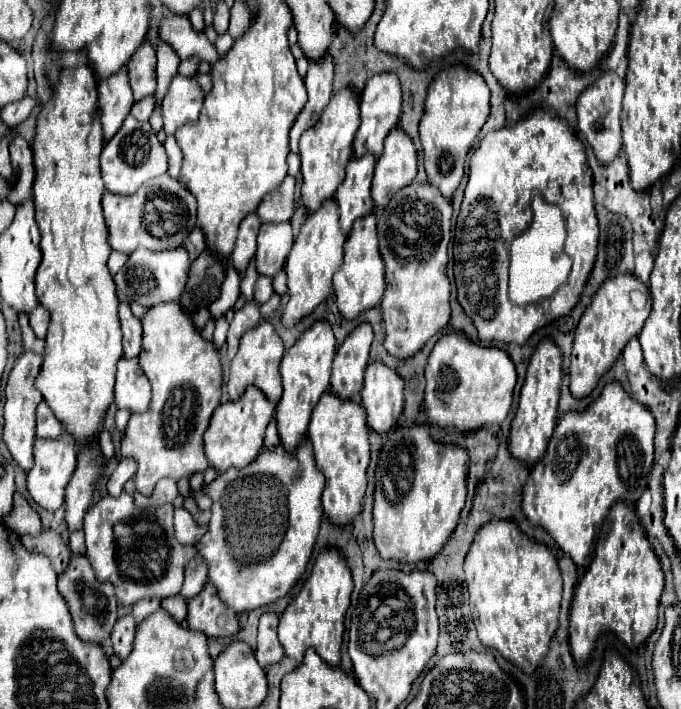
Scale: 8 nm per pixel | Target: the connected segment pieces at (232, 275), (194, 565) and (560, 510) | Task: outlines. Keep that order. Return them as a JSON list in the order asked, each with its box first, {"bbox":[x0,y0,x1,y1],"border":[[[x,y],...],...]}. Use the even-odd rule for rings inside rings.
[{"bbox":[210,265,240,319],"border":[[[230,265],[230,267],[228,267],[228,275],[226,275],[226,279],[224,279],[224,283],[222,283],[220,297],[216,299],[216,303],[210,305],[212,317],[216,319],[216,317],[224,315],[230,307],[234,307],[238,295],[240,295],[240,273],[238,273],[238,269],[234,269],[234,267]]]},{"bbox":[180,559,204,601],"border":[[[194,559],[186,565],[184,569],[184,583],[182,583],[182,589],[180,589],[180,597],[190,601],[192,597],[196,597],[202,587],[204,587],[204,563],[200,563],[200,559]]]},{"bbox":[522,381,656,567],"border":[[[612,381],[588,409],[568,411],[558,419],[546,455],[530,469],[522,489],[522,511],[534,525],[544,527],[578,567],[588,565],[588,557],[592,557],[592,547],[610,507],[620,499],[628,505],[636,505],[640,493],[646,489],[654,455],[654,431],[656,425],[652,413],[632,399],[618,381]]]}]

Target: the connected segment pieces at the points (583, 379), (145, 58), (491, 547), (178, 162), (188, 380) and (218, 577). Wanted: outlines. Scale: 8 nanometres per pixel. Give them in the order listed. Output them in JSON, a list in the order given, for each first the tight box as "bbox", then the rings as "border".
[{"bbox":[570,275,650,397],"border":[[[614,275],[600,285],[574,335],[570,359],[570,391],[574,397],[586,397],[596,387],[598,379],[614,365],[630,337],[640,333],[644,321],[650,315],[650,305],[650,287],[636,275]]]},{"bbox":[128,43,156,101],"border":[[[142,43],[128,61],[128,77],[134,101],[154,95],[156,91],[156,53],[150,43]]]},{"bbox":[464,519,562,673],"border":[[[490,519],[474,535],[474,541],[464,559],[466,585],[470,593],[472,619],[478,631],[478,637],[484,645],[496,649],[504,659],[518,665],[524,673],[532,673],[544,659],[548,643],[558,629],[558,609],[562,599],[562,577],[556,563],[556,557],[544,543],[532,541],[526,537],[518,525],[510,519]]]},{"bbox":[164,137,182,179],"border":[[[168,137],[164,143],[164,147],[166,153],[168,153],[167,174],[176,179],[180,175],[180,169],[182,169],[182,151],[176,145],[176,139],[174,137]]]},{"bbox":[120,303,222,495],"border":[[[164,303],[150,307],[142,319],[142,349],[140,349],[140,367],[144,375],[148,377],[152,385],[152,403],[148,413],[144,415],[132,415],[128,429],[124,433],[122,445],[120,445],[120,457],[122,459],[134,459],[138,465],[136,471],[136,489],[142,495],[150,495],[154,491],[154,485],[160,479],[182,479],[192,473],[204,473],[208,467],[208,461],[204,457],[204,445],[202,435],[210,423],[210,417],[214,409],[220,403],[220,391],[222,391],[222,365],[220,365],[220,353],[214,345],[214,341],[206,341],[202,337],[202,329],[194,325],[192,313],[184,311],[178,303]]]},{"bbox":[194,439,324,615],"border":[[[302,439],[296,451],[288,451],[284,445],[262,449],[260,455],[244,469],[230,467],[228,471],[220,473],[210,485],[202,487],[204,495],[212,499],[212,517],[204,537],[200,539],[200,543],[194,545],[194,551],[196,557],[206,563],[208,583],[216,587],[220,601],[236,615],[260,609],[284,597],[302,577],[310,561],[324,515],[322,489],[324,475],[316,471],[316,463],[312,459],[312,445],[308,443],[308,439]]]}]

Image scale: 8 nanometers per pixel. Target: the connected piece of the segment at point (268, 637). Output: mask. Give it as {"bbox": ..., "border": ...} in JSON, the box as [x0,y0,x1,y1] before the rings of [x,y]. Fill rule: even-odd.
{"bbox":[256,613,284,667],"border":[[[264,613],[258,623],[258,649],[256,649],[256,659],[262,667],[280,663],[284,657],[284,649],[278,641],[276,629],[278,629],[278,615]]]}

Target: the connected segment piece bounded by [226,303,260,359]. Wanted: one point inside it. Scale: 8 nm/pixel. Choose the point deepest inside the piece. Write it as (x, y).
(247, 317)

